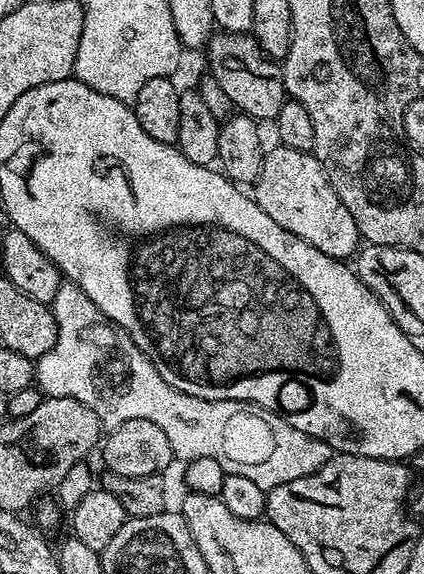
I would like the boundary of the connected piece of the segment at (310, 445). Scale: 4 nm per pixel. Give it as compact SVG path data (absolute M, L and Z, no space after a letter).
M62 284L55 292L51 308L58 324L58 338L51 351L35 361L35 384L45 397L70 397L91 407L106 430L119 427L119 423L127 423L127 419L148 419L155 423L155 427L163 427L163 435L167 435L167 443L171 443L171 451L178 462L215 459L215 463L219 463L226 473L255 479L255 483L266 491L276 485L291 483L291 479L311 475L328 463L331 450L326 441L309 437L303 431L295 431L291 423L276 413L260 409L257 405L248 405L246 401L199 399L171 387L163 375L155 371L153 360L135 347L125 330L106 319L78 285Z

